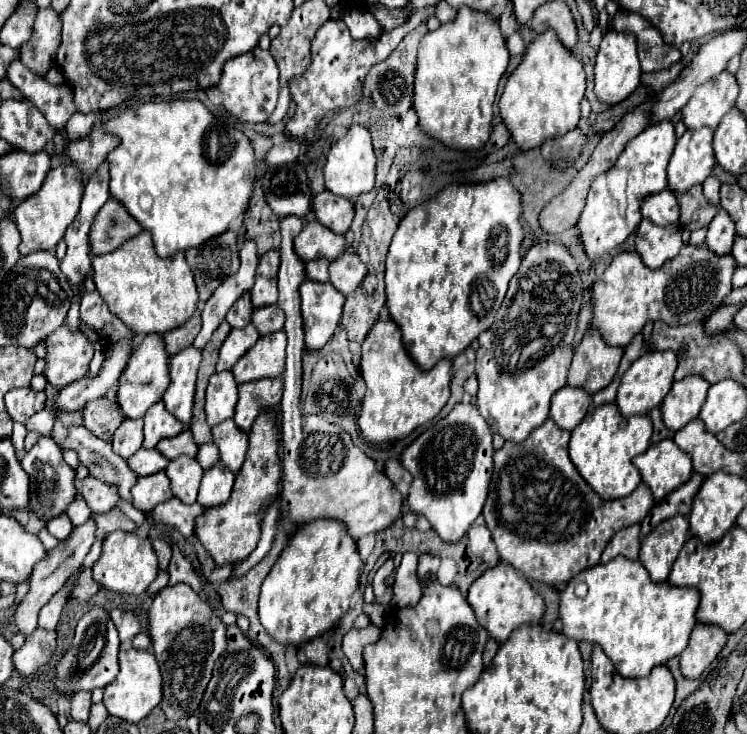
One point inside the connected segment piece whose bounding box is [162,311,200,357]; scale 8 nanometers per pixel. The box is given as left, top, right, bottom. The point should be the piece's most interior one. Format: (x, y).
(179, 339)

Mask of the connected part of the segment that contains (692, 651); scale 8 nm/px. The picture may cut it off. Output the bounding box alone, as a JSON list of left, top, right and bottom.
[680,623,728,679]

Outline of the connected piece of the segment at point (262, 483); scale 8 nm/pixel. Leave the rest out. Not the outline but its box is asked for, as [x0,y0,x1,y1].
[194,413,280,567]

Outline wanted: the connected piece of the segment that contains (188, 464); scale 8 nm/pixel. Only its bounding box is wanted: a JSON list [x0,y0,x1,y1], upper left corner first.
[166,457,204,503]

